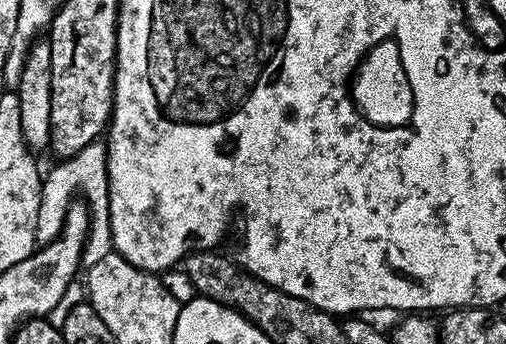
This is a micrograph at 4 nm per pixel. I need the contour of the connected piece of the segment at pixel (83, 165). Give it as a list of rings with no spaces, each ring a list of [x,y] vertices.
[[[101,140],[93,141],[74,157],[57,162],[58,166],[46,173],[40,195],[39,217],[36,219],[35,239],[39,246],[56,240],[62,229],[64,215],[71,201],[79,197],[90,209],[90,233],[86,236],[86,246],[82,252],[82,265],[89,267],[100,263],[104,255],[112,252],[114,240],[110,234],[110,212],[108,211],[108,171],[106,170],[106,147]]]

